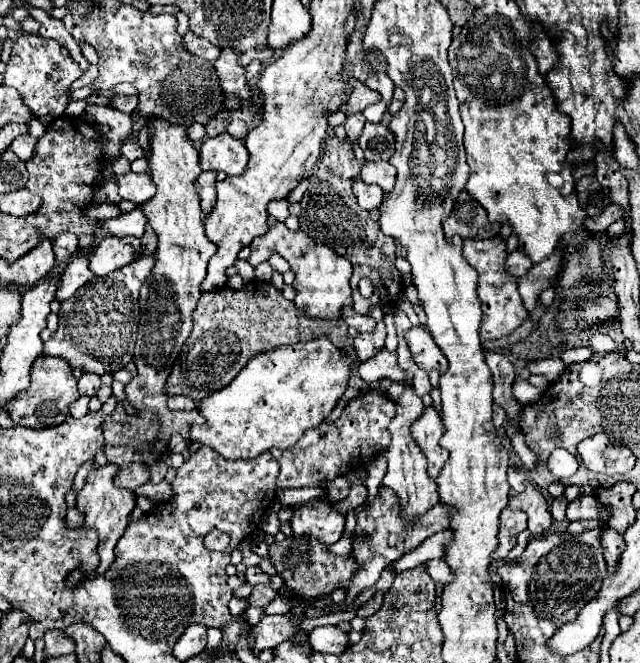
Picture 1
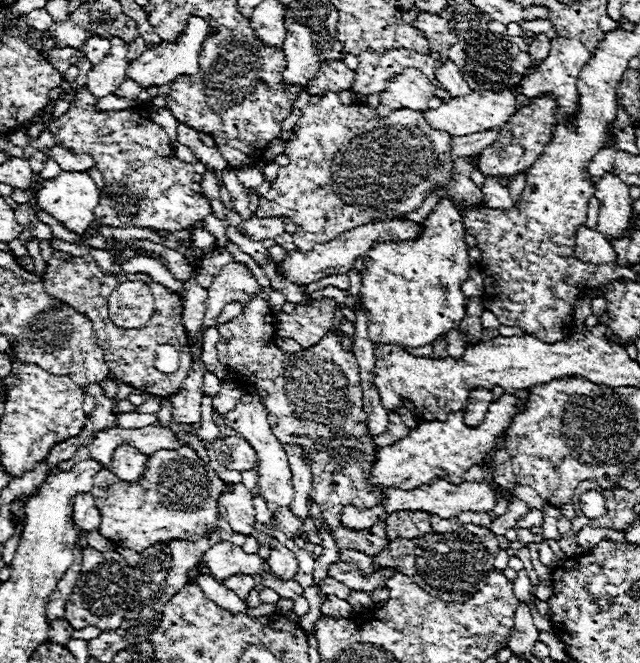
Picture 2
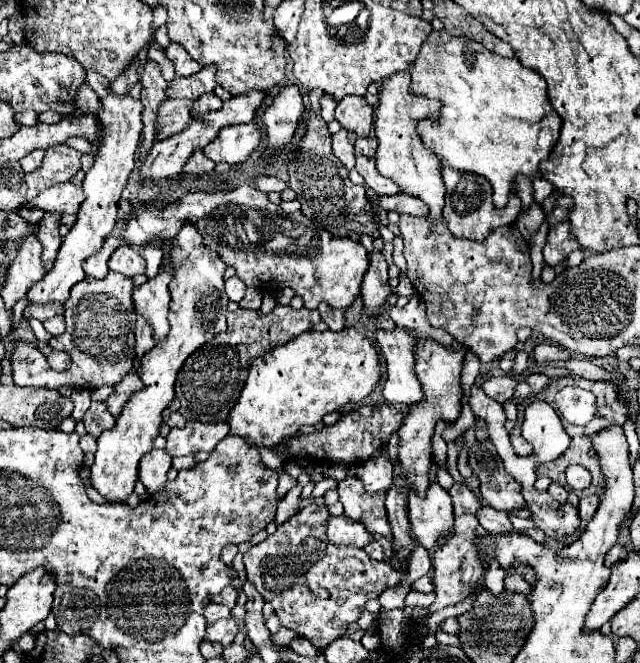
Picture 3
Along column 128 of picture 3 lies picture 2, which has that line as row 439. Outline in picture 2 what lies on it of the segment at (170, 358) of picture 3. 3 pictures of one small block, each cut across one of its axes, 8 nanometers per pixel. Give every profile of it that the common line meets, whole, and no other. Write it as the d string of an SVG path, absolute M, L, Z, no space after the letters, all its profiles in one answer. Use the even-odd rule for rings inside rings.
M502 394L496 402L492 402L484 422L478 428L468 428L462 420L462 414L448 414L446 422L420 422L396 444L376 450L376 460L372 464L368 482L380 488L400 490L414 490L422 484L430 484L436 478L460 484L462 472L474 464L480 464L480 460L494 450L496 436L508 428L512 416L520 412L522 406L524 402L520 402L516 396Z

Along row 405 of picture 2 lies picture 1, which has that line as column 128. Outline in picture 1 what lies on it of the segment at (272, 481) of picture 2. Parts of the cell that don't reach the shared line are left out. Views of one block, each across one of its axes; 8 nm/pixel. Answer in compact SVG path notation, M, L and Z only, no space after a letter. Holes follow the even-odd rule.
M106 236L100 240L90 256L90 270L94 276L108 276L116 268L130 264L140 254L140 238Z

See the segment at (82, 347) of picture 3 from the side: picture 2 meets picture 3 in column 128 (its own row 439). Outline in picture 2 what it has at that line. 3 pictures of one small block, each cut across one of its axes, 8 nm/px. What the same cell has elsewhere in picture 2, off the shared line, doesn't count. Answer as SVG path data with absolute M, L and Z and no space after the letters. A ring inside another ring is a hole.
M254 296L246 306L244 312L218 326L220 342L218 342L218 360L236 376L240 386L254 386L260 394L260 400L264 402L268 422L272 426L272 432L282 444L296 444L304 446L308 454L312 454L312 500L322 508L322 516L332 528L332 536L338 544L338 548L350 548L366 554L380 554L386 546L386 532L384 522L380 526L372 526L372 530L344 530L340 526L340 514L342 506L354 504L358 508L370 508L380 502L380 490L378 486L368 486L368 466L372 466L372 454L376 452L376 444L372 442L372 436L368 434L368 428L364 426L364 412L362 412L362 390L360 390L360 378L358 378L358 364L352 352L352 338L348 334L336 336L334 330L330 330L316 346L306 348L298 354L284 356L272 338L268 338L268 320L274 320L274 314L270 310L270 304L262 296Z

